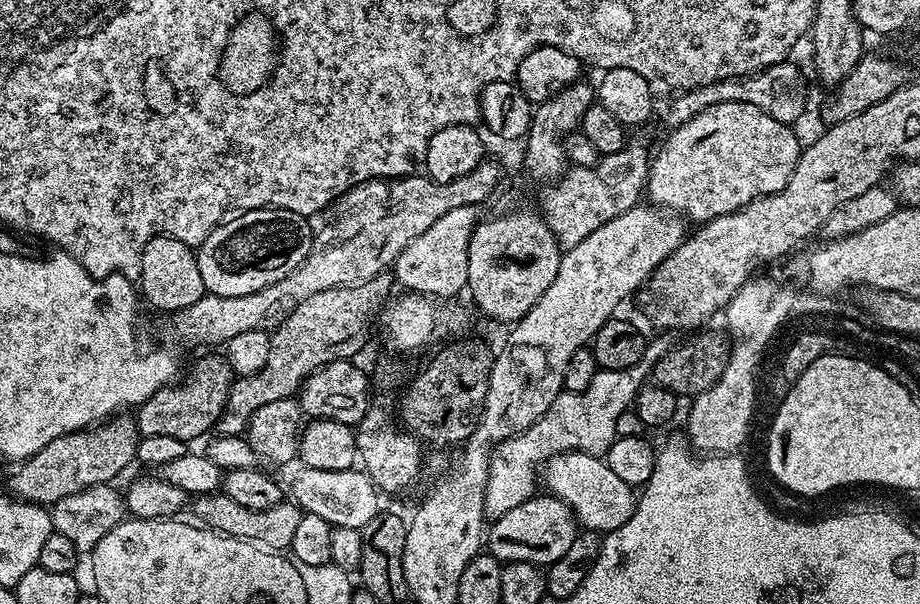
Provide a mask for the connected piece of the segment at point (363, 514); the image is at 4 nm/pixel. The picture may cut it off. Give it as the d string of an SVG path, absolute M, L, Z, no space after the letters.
M301 465L298 470L292 480L290 496L303 513L315 514L318 518L325 519L333 527L360 530L380 511L379 491L367 473L361 469L332 471L317 470L314 467Z

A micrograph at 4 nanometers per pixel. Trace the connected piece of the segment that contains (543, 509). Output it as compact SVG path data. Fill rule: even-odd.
M533 494L526 502L495 517L486 528L486 552L501 562L526 562L547 566L558 562L578 535L576 516L557 496Z

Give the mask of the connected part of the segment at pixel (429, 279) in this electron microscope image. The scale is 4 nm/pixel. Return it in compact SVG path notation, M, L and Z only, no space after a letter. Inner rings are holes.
M477 205L458 206L450 214L442 214L430 230L418 234L402 254L398 254L394 265L394 280L401 289L412 294L433 298L456 298L468 286L468 247L470 237L478 223Z

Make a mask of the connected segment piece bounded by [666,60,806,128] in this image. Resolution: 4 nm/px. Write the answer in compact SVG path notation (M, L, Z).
M787 60L749 76L720 79L718 82L679 93L677 95L679 97L671 102L666 112L668 126L679 127L711 105L726 102L742 102L744 105L752 105L774 118L775 121L782 122L786 126L795 125L794 122L804 112L806 102L801 97L804 92L804 80L799 68L793 62Z

